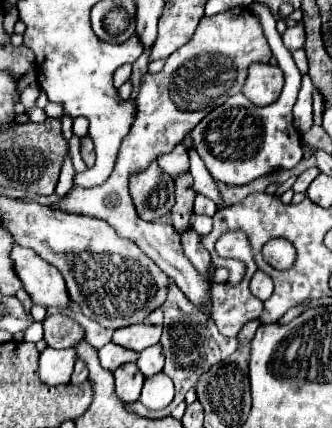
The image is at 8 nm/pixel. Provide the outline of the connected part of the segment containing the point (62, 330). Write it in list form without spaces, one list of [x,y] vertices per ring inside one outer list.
[[[60,312],[46,316],[42,324],[44,324],[44,342],[56,350],[74,348],[86,338],[84,328],[76,320]]]

